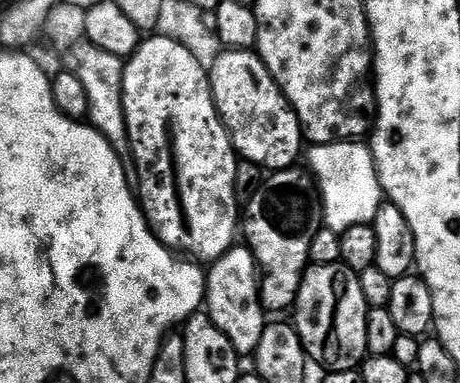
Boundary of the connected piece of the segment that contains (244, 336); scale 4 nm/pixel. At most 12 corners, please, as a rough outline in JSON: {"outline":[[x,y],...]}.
{"outline":[[246,247],[206,270],[205,309],[241,355],[269,324]]}

